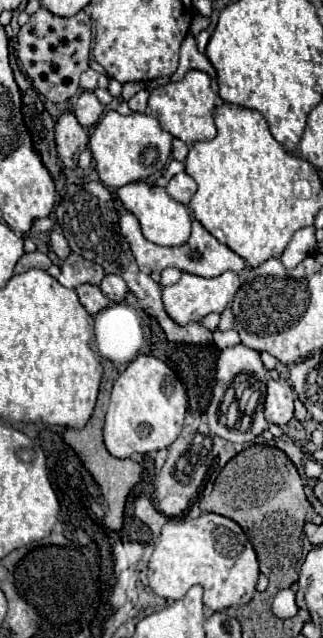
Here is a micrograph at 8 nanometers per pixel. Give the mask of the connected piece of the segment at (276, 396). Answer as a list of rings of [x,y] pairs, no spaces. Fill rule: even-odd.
[[[267,380],[265,420],[283,426],[291,418],[293,418],[293,388],[281,380]]]

